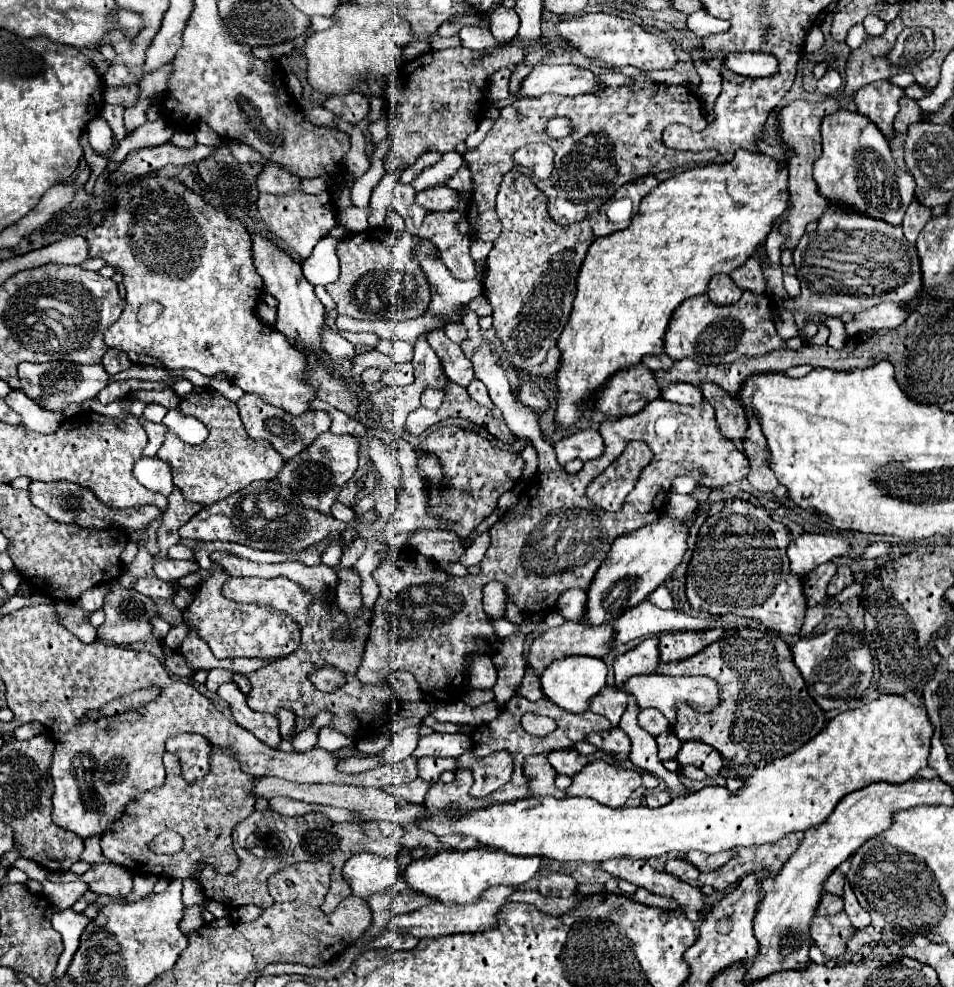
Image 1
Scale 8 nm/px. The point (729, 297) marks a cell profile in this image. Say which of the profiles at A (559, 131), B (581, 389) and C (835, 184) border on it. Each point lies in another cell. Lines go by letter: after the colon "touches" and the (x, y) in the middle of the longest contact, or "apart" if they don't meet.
A: apart
B: touches (713, 277)
C: apart

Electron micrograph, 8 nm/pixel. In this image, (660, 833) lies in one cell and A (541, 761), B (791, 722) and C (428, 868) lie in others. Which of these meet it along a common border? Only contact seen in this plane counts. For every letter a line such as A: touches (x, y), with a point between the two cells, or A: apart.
A: touches (548, 796)
B: touches (794, 750)
C: touches (511, 853)

